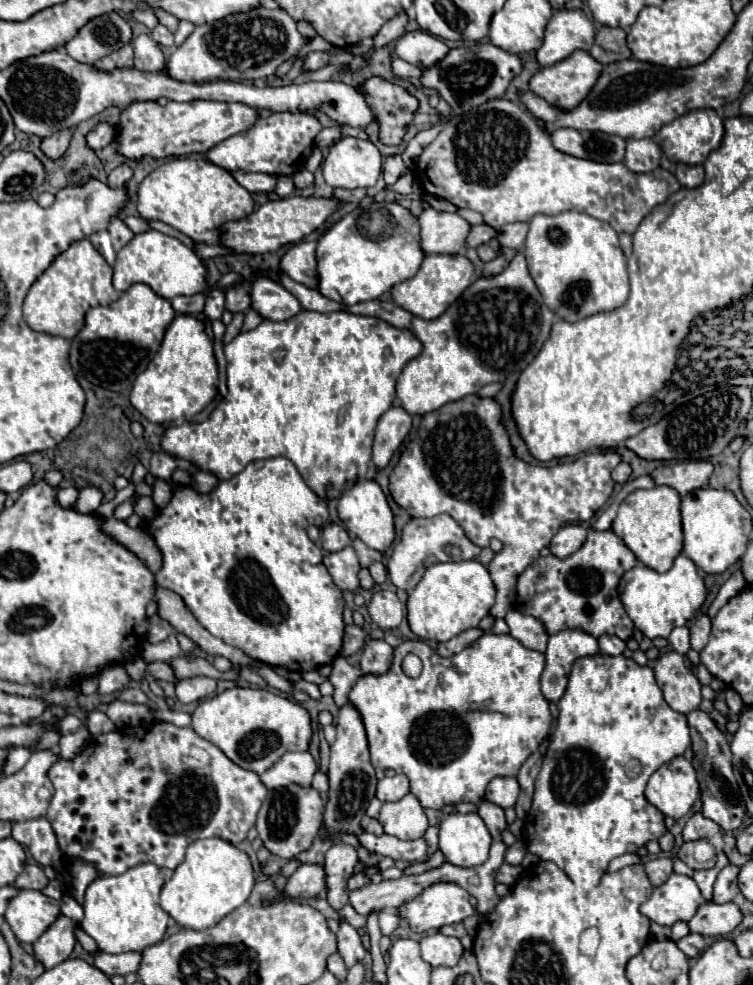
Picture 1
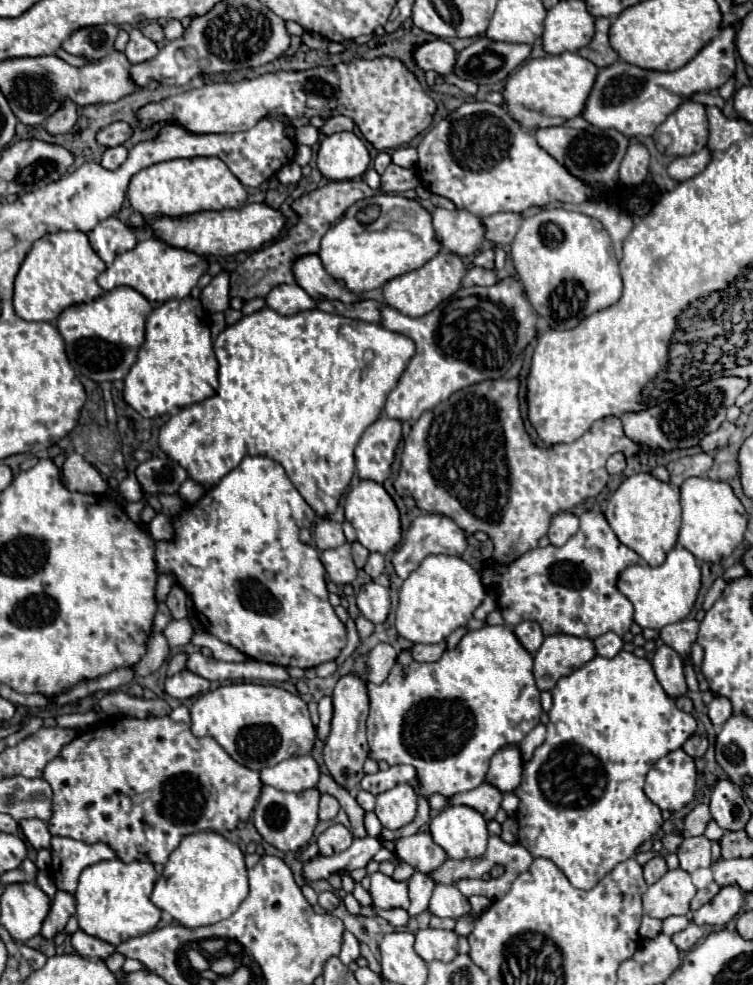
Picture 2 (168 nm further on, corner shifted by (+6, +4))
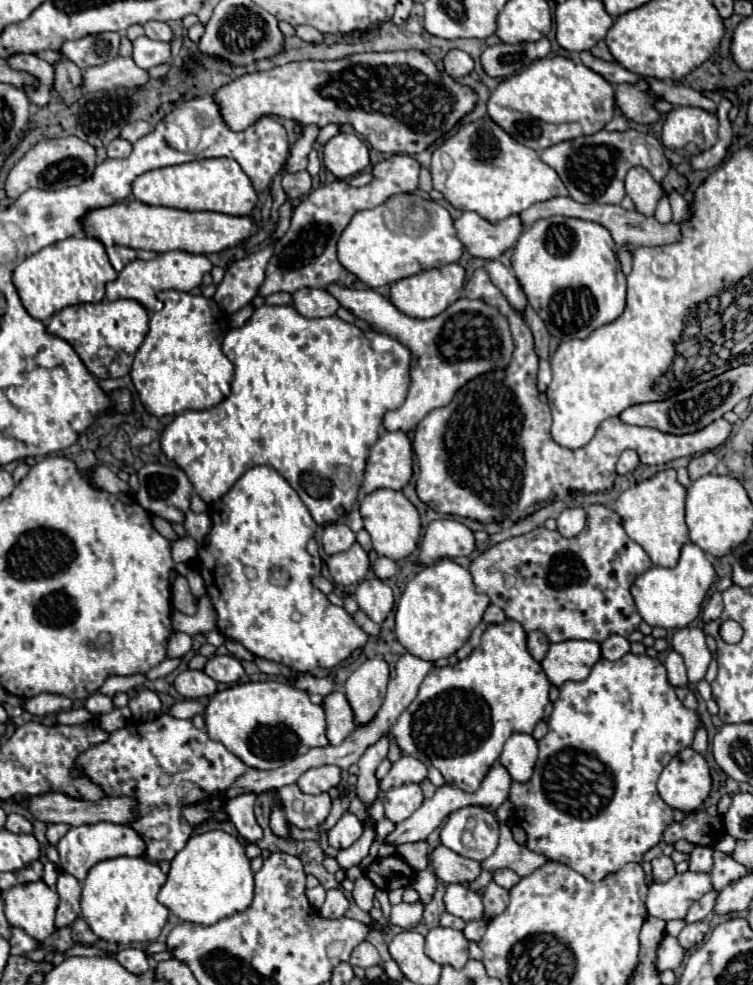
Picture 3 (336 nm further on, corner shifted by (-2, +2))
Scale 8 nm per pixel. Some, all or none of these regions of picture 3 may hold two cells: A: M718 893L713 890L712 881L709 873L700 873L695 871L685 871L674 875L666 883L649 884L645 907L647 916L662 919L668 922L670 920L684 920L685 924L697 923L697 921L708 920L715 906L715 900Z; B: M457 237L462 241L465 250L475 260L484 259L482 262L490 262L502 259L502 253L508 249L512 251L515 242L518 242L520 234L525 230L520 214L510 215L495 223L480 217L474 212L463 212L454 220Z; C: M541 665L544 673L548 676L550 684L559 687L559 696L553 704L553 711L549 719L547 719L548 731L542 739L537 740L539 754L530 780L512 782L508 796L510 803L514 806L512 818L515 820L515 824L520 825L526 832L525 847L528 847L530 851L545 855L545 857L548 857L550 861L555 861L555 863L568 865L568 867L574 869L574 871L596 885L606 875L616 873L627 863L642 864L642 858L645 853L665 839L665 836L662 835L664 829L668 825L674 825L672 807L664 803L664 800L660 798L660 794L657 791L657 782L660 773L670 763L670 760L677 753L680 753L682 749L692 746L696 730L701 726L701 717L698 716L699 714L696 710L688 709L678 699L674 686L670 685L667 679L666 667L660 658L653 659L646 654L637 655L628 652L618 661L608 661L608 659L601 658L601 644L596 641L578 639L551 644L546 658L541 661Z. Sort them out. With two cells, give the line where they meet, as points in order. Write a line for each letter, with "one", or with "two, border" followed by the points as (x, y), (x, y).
A: two, border (713, 891), (706, 892), (700, 897), (687, 910), (683, 919)
B: one
C: two, border (600, 657), (591, 667), (590, 672), (585, 678), (579, 681), (566, 680), (559, 688)

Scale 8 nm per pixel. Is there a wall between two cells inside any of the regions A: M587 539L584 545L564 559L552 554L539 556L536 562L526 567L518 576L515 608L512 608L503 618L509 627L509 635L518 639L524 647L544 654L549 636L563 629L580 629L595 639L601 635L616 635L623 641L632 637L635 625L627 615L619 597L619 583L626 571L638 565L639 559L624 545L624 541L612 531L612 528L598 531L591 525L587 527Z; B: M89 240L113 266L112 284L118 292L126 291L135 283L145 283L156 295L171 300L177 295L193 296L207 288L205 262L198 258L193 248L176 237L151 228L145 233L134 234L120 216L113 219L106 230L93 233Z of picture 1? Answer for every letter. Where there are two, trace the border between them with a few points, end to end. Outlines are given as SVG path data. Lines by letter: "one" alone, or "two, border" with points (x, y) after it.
A: two, border (514, 608), (537, 618), (549, 635)
B: two, border (135, 234), (115, 255), (113, 265)

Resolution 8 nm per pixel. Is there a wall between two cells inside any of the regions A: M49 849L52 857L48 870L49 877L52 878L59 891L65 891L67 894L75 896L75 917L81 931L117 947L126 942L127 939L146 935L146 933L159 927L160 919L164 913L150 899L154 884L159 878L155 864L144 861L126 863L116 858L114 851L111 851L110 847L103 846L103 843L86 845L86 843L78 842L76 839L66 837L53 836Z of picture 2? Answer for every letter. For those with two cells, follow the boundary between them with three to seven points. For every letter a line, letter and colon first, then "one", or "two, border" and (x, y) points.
A: two, border (115, 858), (90, 864), (78, 877), (75, 895)

